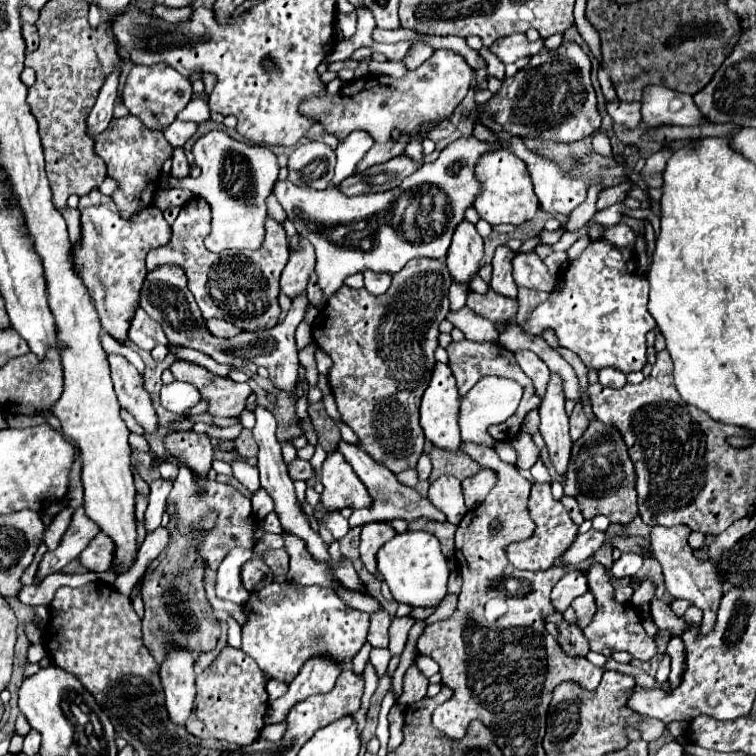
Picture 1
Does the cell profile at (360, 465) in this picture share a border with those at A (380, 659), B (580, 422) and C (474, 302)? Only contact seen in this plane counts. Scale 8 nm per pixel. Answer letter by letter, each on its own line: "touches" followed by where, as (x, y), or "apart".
A: apart
B: apart
C: apart

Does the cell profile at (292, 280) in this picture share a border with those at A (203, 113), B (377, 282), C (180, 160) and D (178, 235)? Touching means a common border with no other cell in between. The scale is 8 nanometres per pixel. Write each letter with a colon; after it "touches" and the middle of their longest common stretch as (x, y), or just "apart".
A: apart
B: apart
C: apart
D: touches (281, 273)

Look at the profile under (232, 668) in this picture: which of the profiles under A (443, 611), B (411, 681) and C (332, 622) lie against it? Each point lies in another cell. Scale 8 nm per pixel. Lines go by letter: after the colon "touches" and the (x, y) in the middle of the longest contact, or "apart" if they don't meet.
A: apart
B: apart
C: touches (252, 658)

